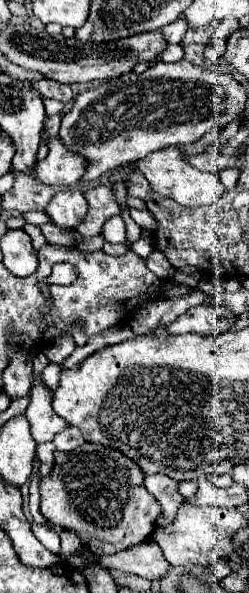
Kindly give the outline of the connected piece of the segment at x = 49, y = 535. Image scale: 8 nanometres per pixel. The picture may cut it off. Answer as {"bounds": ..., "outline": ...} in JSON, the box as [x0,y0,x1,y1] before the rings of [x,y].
{"bounds":[32,524,60,554],"outline":[[[32,524],[32,532],[34,532],[34,536],[36,536],[42,544],[46,544],[46,548],[48,548],[50,552],[56,554],[56,550],[58,550],[58,546],[60,546],[60,538],[58,538],[58,534],[56,534],[54,530],[44,528],[44,526],[38,526],[38,524]]]}

